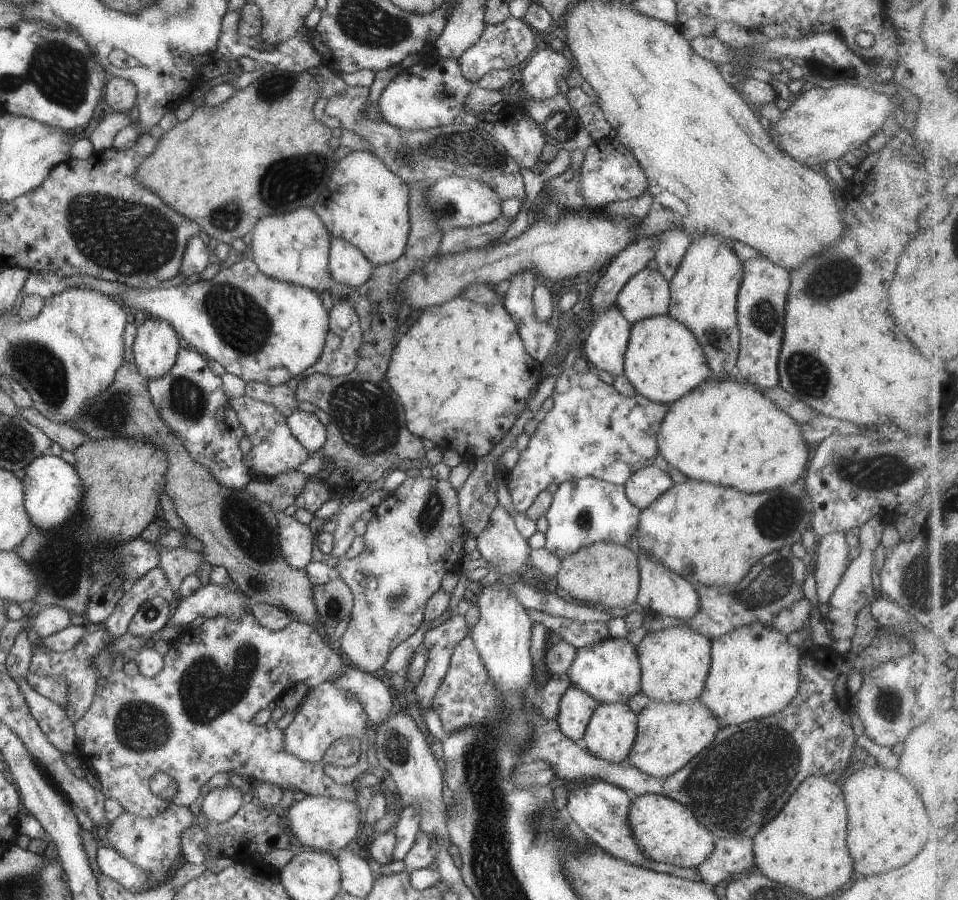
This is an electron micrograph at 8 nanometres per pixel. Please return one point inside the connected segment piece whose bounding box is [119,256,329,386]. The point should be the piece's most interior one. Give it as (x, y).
(262, 329)

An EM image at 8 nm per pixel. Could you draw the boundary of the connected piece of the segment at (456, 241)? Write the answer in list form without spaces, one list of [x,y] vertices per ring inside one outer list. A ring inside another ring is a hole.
[[[501,214],[489,223],[474,227],[452,228],[444,233],[437,254],[458,254],[464,250],[474,250],[488,246],[500,238],[510,227],[512,220]]]

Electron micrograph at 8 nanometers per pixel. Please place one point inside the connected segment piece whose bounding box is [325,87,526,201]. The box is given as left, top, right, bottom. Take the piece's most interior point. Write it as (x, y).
(463, 150)

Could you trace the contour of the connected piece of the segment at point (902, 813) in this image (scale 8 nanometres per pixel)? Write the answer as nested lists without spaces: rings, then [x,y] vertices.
[[[864,766],[857,772],[848,771],[840,780],[847,808],[847,845],[853,860],[853,872],[862,876],[872,876],[885,873],[886,870],[898,868],[922,850],[929,834],[934,832],[934,823],[928,818],[923,799],[910,781],[896,770],[882,766]]]

